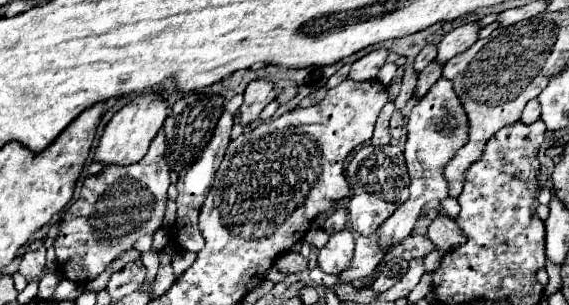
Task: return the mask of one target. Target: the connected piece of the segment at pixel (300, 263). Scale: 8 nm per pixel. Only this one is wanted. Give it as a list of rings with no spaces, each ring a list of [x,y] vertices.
[[[289,251],[289,253],[281,255],[281,257],[277,259],[277,263],[275,263],[275,267],[277,267],[281,273],[285,273],[285,275],[305,271],[305,269],[307,269],[307,265],[309,265],[309,259],[301,257],[299,253],[293,253],[293,251]]]

